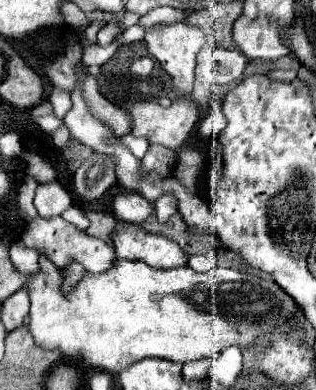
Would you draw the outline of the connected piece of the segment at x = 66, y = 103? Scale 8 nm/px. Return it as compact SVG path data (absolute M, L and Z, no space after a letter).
M52 88L52 92L50 92L50 104L52 104L52 108L54 108L54 116L58 116L58 118L64 118L64 114L66 114L66 110L70 108L70 96L66 94L66 92L62 92L60 88Z

